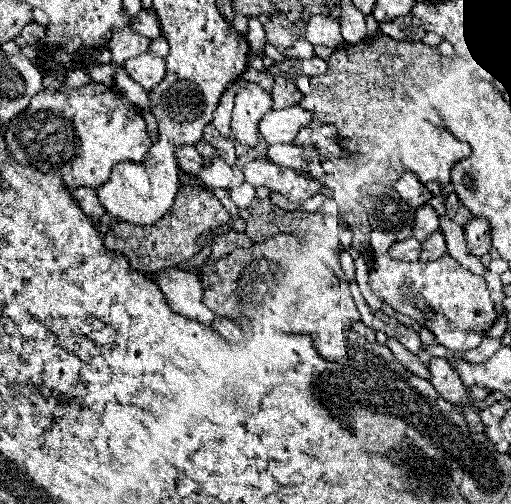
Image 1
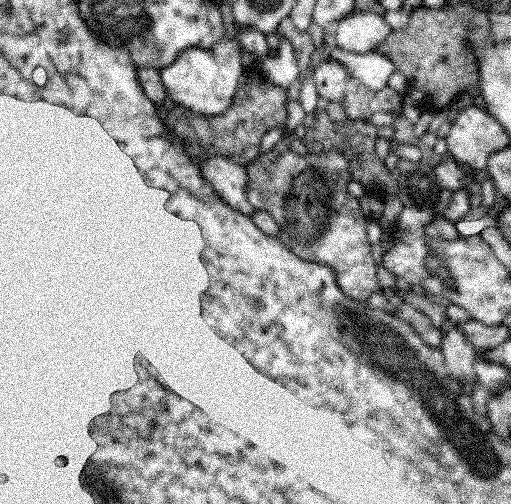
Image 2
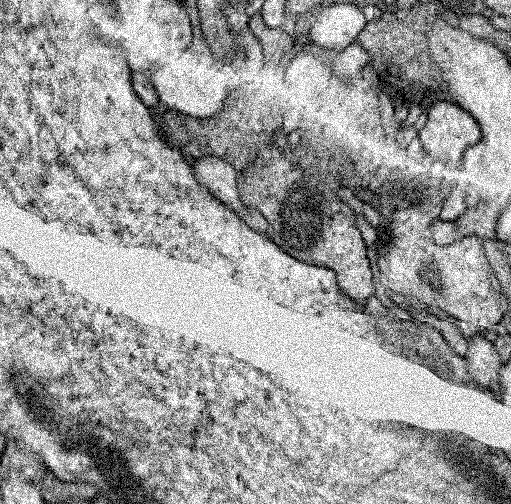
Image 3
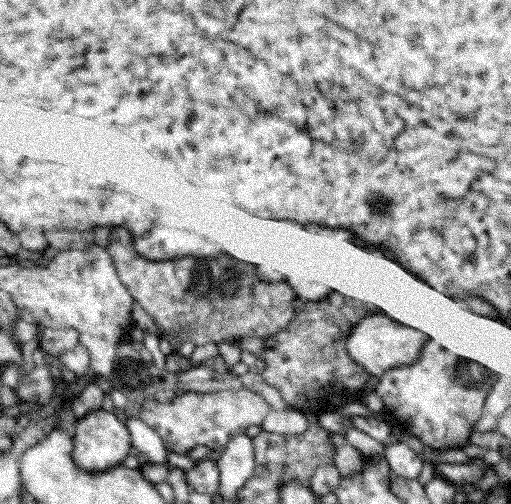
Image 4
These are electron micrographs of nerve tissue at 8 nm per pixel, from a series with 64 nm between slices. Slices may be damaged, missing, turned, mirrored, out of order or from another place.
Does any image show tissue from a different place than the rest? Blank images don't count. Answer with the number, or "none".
none

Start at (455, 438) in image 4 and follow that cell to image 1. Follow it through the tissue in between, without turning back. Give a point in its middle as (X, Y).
(81, 133)

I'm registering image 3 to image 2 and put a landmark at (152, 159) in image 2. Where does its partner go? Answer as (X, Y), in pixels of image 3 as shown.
(147, 162)

